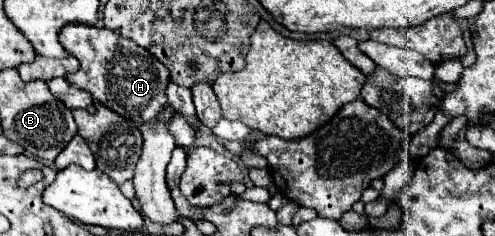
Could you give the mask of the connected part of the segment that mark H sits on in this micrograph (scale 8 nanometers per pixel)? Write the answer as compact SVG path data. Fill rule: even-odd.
M66 25L60 31L60 43L80 61L80 69L72 75L66 75L66 81L78 89L88 91L98 103L112 109L114 113L142 125L144 121L152 121L152 117L156 117L156 113L168 105L168 69L146 49L140 49L136 43L120 37L120 33L106 27L98 29L88 25Z

